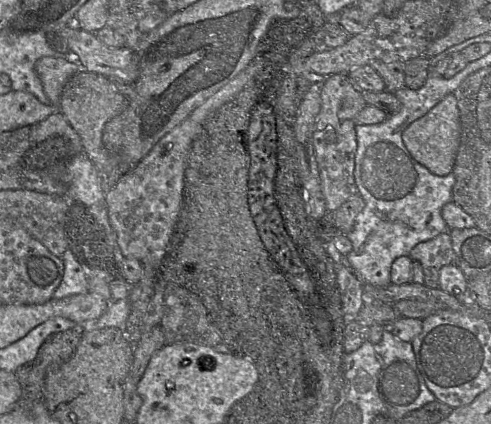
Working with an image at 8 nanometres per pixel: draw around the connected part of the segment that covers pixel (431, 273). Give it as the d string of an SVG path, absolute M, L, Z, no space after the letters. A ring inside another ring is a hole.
M444 232L433 239L418 243L408 256L422 265L423 284L431 288L439 288L440 269L454 263L455 259L450 234Z

